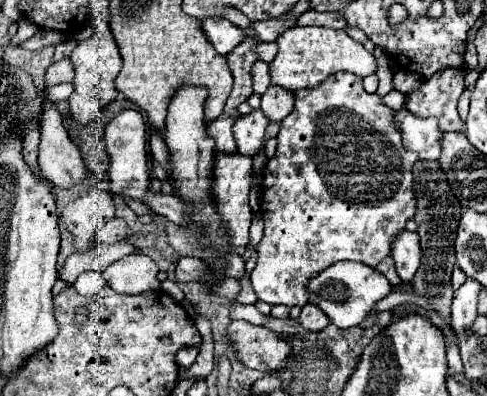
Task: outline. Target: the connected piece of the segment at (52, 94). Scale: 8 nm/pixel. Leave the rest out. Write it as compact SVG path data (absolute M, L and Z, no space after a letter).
M60 83L60 85L48 87L46 99L50 99L50 101L60 101L60 99L68 99L70 93L72 93L72 83Z

